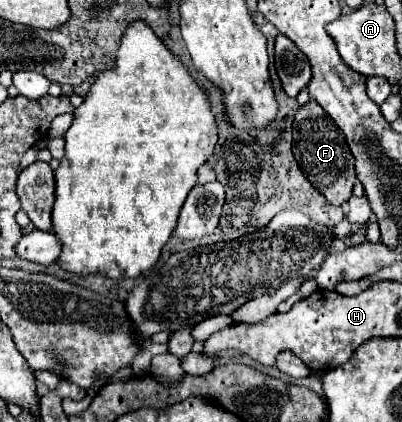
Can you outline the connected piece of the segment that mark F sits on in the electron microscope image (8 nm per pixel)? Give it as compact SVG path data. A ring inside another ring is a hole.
M313 100L299 108L293 120L293 154L299 162L305 178L325 196L333 206L341 206L353 196L355 176L355 158L345 142L343 132L329 118L329 114Z

